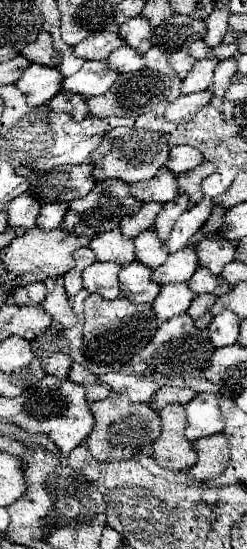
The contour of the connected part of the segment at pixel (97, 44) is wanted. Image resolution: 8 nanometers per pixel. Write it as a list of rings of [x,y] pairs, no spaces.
[[[102,30],[94,36],[88,36],[78,46],[74,46],[74,56],[82,60],[106,60],[106,56],[120,46],[122,46],[122,40],[116,32]]]

